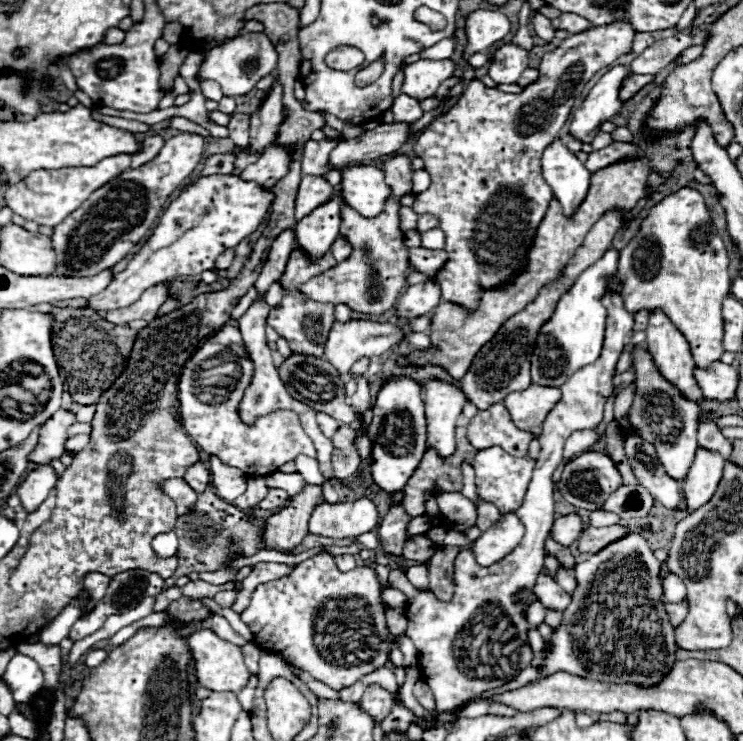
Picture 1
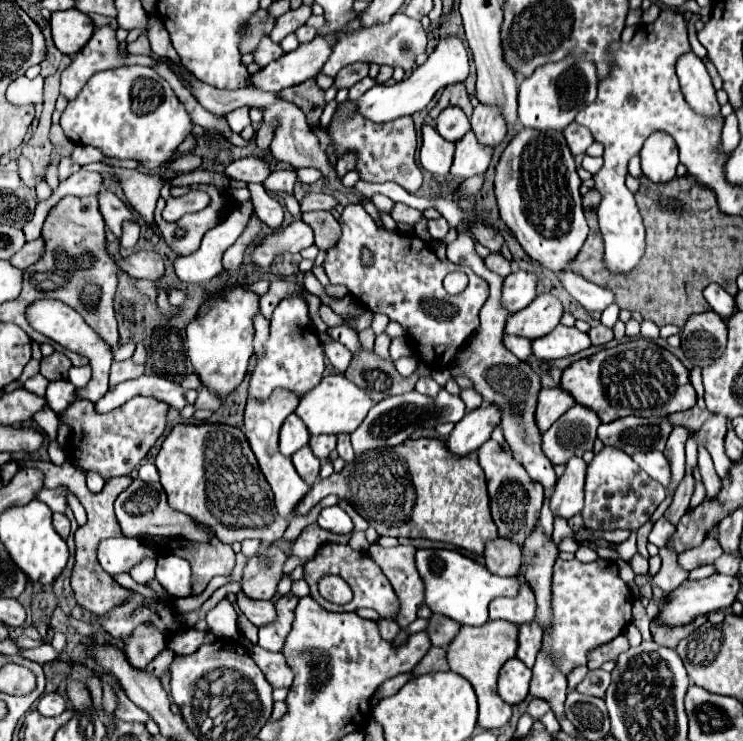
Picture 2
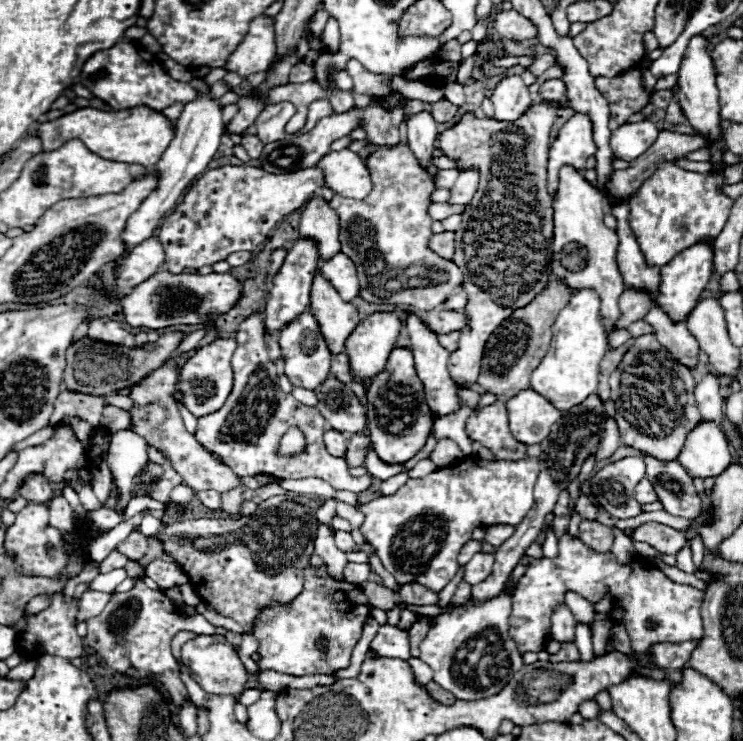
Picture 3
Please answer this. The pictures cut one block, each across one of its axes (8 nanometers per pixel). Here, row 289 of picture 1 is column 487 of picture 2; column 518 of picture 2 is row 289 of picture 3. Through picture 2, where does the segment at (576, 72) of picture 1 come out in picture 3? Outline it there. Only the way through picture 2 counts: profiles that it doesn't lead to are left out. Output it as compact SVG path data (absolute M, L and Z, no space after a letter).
M542 102L542 104L536 104L534 108L530 108L516 122L498 122L498 120L476 118L472 114L466 114L454 128L450 128L450 130L446 130L438 136L438 148L444 152L444 156L460 160L460 166L458 166L460 172L470 168L470 166L476 166L480 170L480 188L474 194L472 202L468 202L468 206L462 214L462 226L460 226L460 230L456 230L456 252L454 252L454 258L452 258L452 262L464 274L462 290L468 294L468 306L466 306L464 312L470 316L470 324L462 330L458 350L452 352L450 360L448 360L448 372L452 374L452 380L456 382L458 388L468 388L468 384L476 382L476 378L480 374L480 360L482 360L482 354L484 354L484 344L486 344L488 336L496 330L496 326L500 326L500 322L504 322L504 318L508 318L514 310L524 308L528 302L532 302L532 298L536 298L536 294L540 294L540 290L544 290L544 286L550 282L550 270L552 270L550 262L552 262L552 238L554 238L554 234L552 234L552 202L550 202L548 192L546 192L546 164L548 164L548 134L550 134L550 126L556 120L556 110L558 110L558 106L548 106L548 102Z

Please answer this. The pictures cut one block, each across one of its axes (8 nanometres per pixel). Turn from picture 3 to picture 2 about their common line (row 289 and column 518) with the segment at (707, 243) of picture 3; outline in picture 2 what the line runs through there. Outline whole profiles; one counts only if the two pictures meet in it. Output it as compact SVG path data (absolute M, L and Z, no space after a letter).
M518 658L508 660L502 666L500 678L498 678L498 694L508 704L520 704L528 696L528 686L532 680L532 670L520 662Z

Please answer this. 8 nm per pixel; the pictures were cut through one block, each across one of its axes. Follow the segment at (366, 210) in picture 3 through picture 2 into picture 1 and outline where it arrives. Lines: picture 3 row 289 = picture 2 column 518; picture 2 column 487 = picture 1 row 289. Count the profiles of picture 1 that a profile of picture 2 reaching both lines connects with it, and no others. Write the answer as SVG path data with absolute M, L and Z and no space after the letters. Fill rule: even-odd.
M390 198L388 206L384 208L384 214L378 214L376 218L364 218L356 214L356 210L352 210L348 204L342 204L340 234L352 242L354 252L348 260L328 270L328 274L308 280L300 290L312 300L346 304L350 310L360 314L378 316L390 310L398 294L402 292L406 282L406 272L410 270L408 248L404 246L404 234L400 234L398 228L400 222L398 208L400 204L394 198ZM274 282L274 284L266 290L266 294L264 294L264 302L274 308L280 300L282 300L282 288L280 288L278 282Z

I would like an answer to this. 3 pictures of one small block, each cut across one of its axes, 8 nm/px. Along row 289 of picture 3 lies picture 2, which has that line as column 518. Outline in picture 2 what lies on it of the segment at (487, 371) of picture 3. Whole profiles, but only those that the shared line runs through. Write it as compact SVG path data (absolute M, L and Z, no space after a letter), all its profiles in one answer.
M492 540L484 552L486 568L496 576L516 576L522 564L522 548L512 540Z

